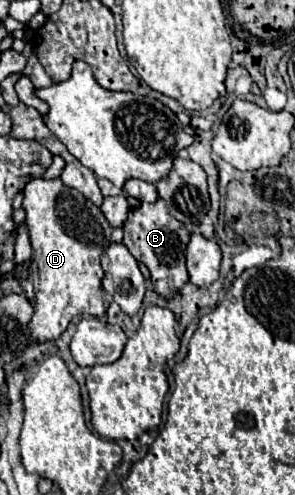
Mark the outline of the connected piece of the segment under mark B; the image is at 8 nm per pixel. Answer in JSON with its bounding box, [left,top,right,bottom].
[123,200,189,300]

